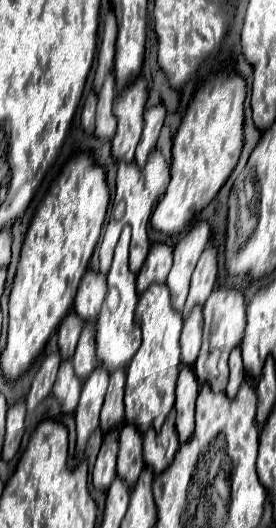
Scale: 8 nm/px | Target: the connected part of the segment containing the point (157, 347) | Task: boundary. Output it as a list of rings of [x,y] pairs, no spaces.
[[[166,285],[148,287],[136,305],[136,317],[142,329],[142,345],[132,357],[128,365],[126,379],[126,423],[136,423],[144,433],[152,425],[162,425],[170,409],[174,407],[174,385],[180,371],[180,329],[182,329],[182,313],[172,309],[170,291]]]

